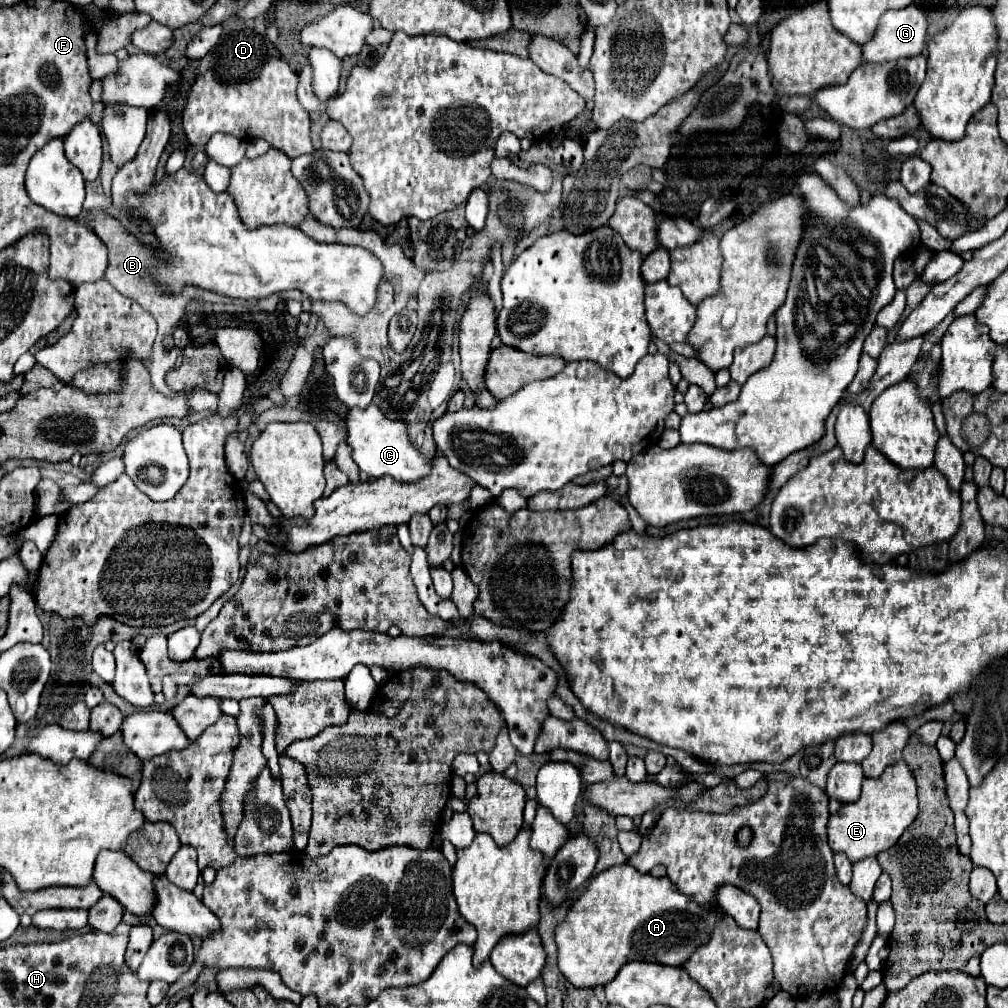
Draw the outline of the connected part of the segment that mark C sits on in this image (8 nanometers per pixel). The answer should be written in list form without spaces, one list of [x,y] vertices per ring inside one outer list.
[[[371,404],[365,410],[351,408],[347,416],[347,442],[353,448],[353,460],[361,472],[373,478],[391,476],[397,482],[417,482],[431,474],[433,460],[439,456],[425,456],[423,450],[411,442],[409,438],[409,424],[403,420],[389,420],[385,414]]]

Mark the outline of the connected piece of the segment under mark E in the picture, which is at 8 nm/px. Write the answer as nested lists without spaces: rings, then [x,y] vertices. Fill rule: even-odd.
[[[899,760],[887,766],[879,778],[865,778],[861,798],[857,802],[843,804],[839,812],[829,816],[829,846],[833,852],[845,852],[851,862],[875,856],[883,850],[889,850],[899,840],[903,830],[911,826],[917,814],[919,806],[915,776],[911,774],[909,766]]]

